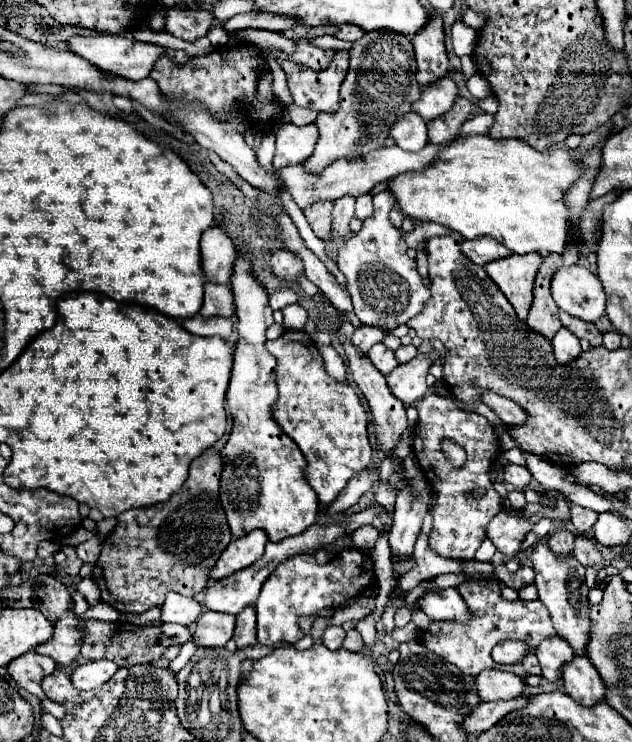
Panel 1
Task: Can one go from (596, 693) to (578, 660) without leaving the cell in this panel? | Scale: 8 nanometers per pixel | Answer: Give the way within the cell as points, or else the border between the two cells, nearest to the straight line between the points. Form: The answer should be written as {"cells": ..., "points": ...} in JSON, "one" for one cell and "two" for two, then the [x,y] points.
{"cells":"one","points":[[596,681]]}

